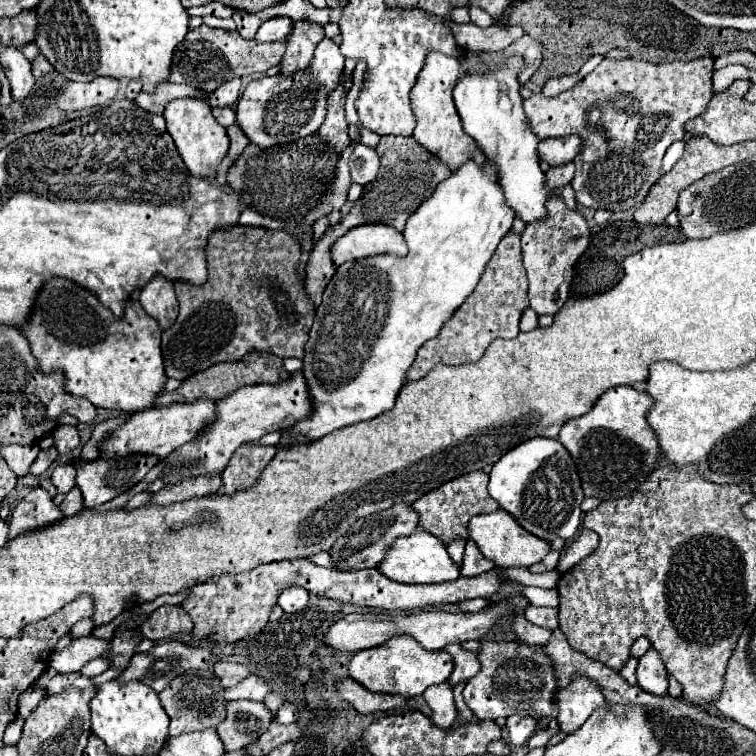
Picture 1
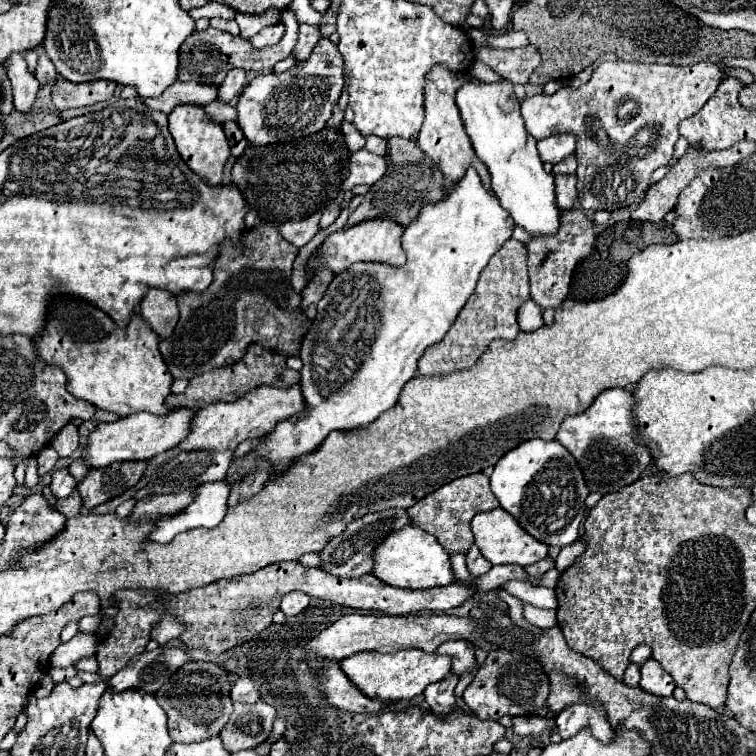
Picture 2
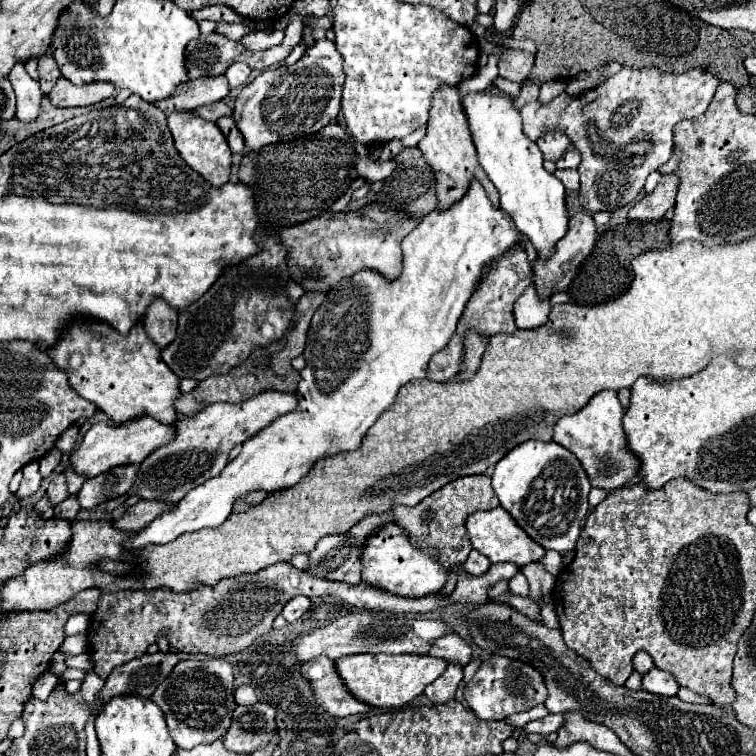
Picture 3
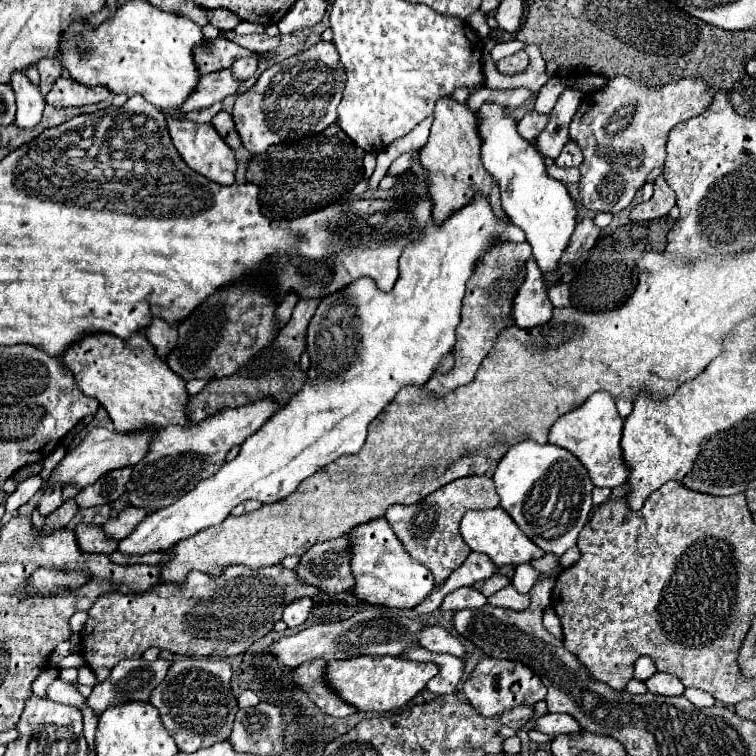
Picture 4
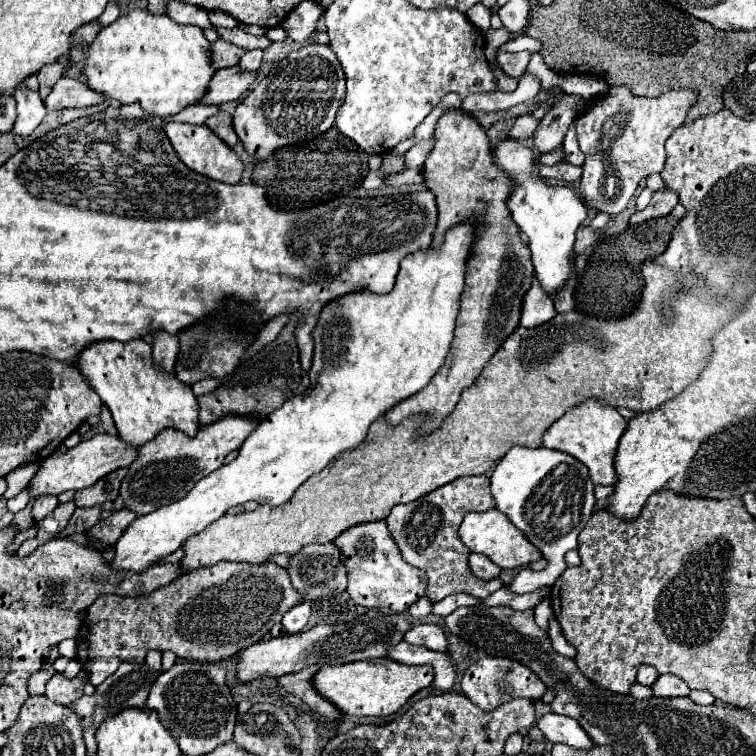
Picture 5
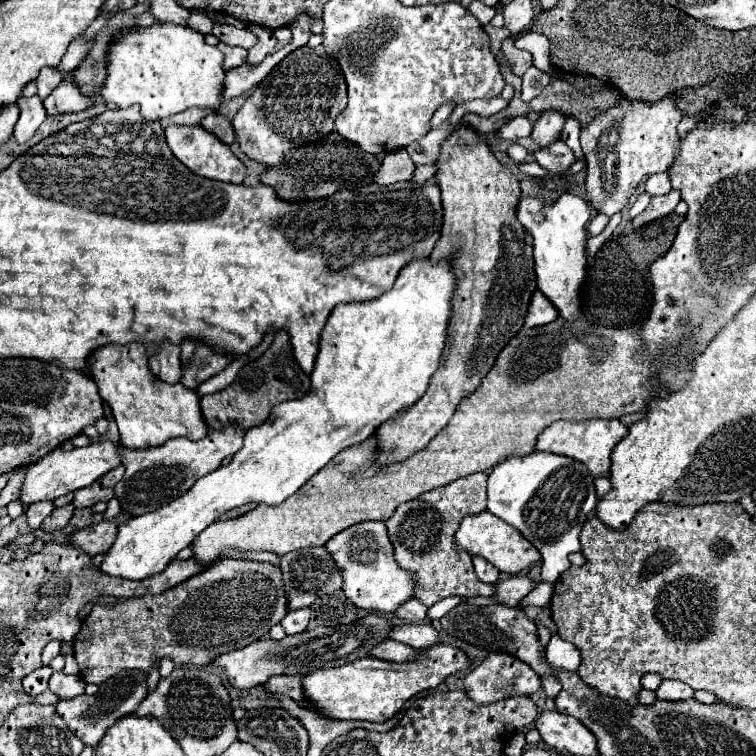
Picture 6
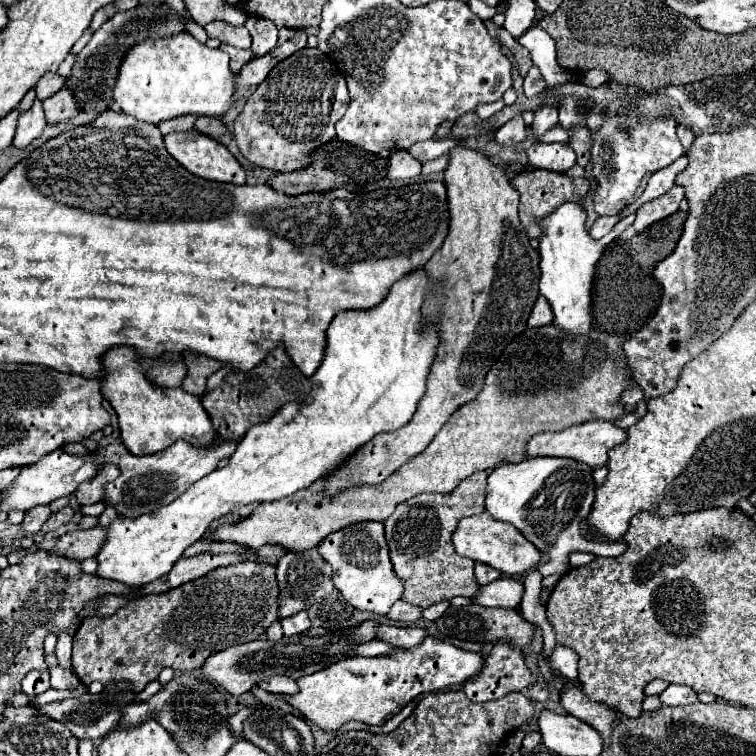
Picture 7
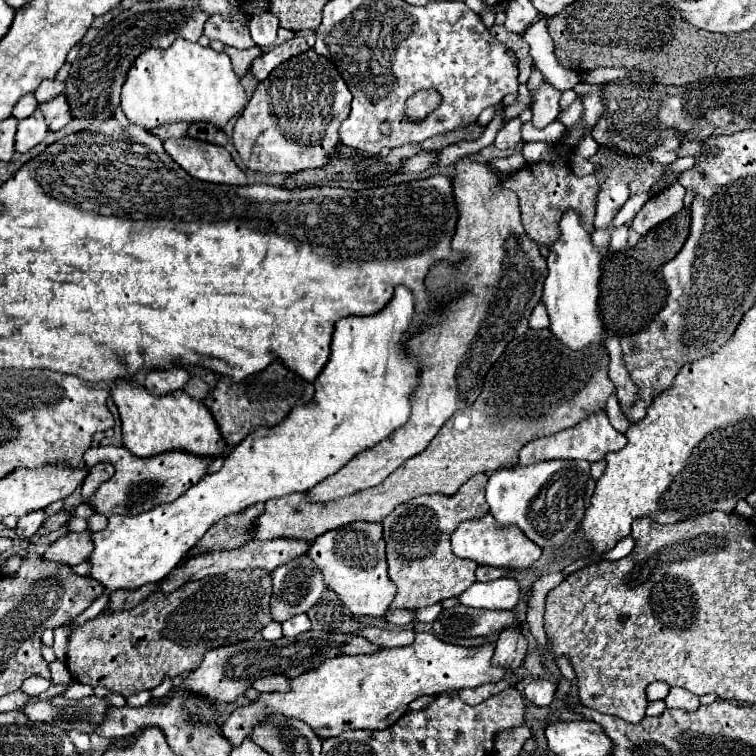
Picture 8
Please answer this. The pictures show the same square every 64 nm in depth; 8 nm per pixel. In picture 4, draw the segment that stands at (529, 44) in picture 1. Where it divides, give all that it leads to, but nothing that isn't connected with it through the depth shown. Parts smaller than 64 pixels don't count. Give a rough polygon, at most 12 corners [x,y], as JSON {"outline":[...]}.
{"outline":[[524,50],[502,58],[496,66],[506,76],[520,74],[528,66]]}

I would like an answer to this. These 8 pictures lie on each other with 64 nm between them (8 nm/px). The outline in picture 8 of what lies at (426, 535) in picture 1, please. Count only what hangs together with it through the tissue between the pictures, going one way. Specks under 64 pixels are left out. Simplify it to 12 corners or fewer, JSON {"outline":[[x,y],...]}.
{"outline":[[382,524],[320,534],[308,556],[356,616],[396,596]]}

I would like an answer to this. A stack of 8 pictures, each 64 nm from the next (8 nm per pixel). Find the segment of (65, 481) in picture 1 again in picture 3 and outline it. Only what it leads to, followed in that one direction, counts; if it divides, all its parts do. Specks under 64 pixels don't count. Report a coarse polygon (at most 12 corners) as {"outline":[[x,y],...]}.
{"outline":[[56,474],[46,494],[52,506],[68,498],[66,476]]}

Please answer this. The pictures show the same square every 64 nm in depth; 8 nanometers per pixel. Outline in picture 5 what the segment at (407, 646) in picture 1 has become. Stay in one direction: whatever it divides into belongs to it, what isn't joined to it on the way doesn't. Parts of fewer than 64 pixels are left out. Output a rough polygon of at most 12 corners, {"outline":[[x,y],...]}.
{"outline":[[394,660],[322,666],[312,686],[344,716],[394,714],[434,682]]}

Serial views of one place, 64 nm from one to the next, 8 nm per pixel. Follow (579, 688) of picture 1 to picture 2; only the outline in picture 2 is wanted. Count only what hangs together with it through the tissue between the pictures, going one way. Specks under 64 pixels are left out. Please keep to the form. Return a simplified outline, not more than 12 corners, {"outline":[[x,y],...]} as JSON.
{"outline":[[600,704],[568,706],[556,716],[562,740],[590,728],[608,744],[614,740]]}

